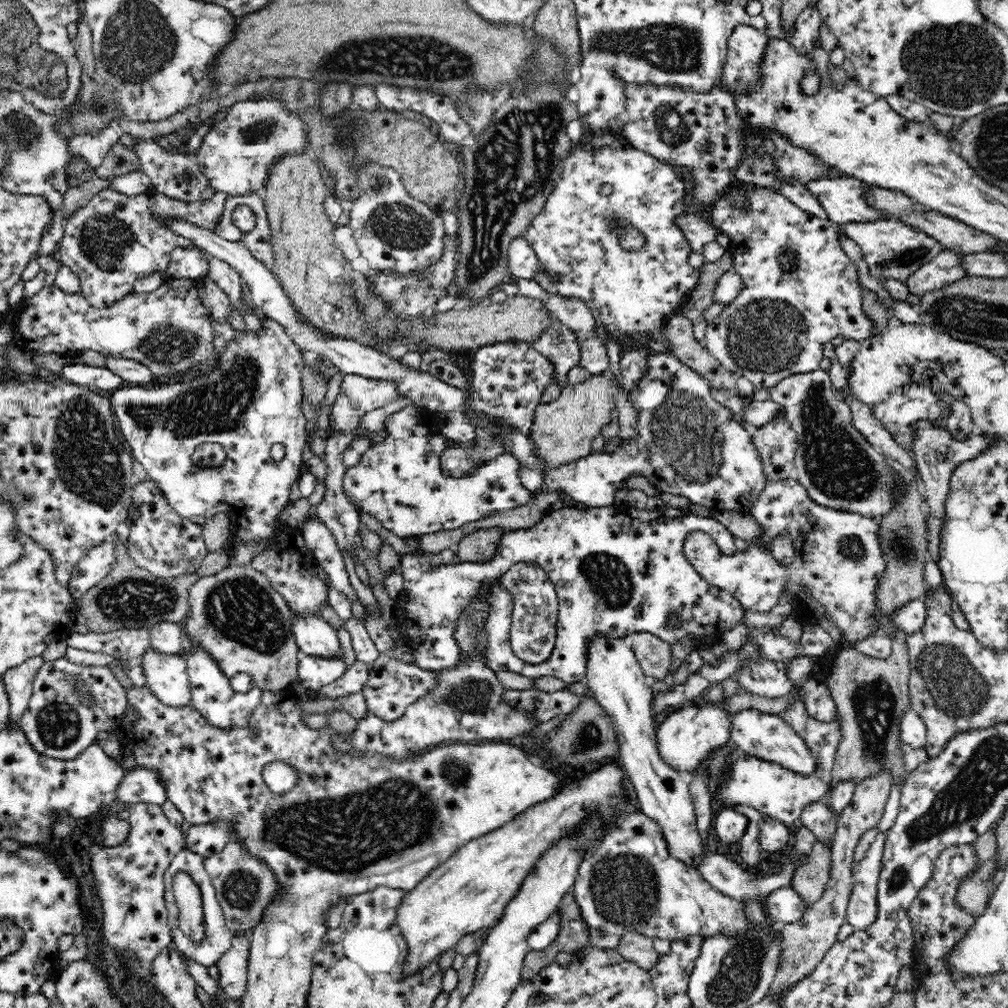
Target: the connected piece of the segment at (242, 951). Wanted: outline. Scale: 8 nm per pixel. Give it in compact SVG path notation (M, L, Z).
M244 935L234 938L231 948L217 962L220 972L220 989L228 998L238 998L245 992L248 982L248 956L250 956L250 937Z

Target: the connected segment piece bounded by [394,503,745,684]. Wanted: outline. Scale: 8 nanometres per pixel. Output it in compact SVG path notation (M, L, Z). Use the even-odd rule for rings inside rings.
M613 504L608 507L591 508L567 507L551 510L532 528L520 528L504 532L500 537L499 546L492 560L476 562L452 562L440 564L432 568L424 553L399 555L400 568L404 583L403 594L394 606L396 624L404 626L404 642L412 648L413 663L428 671L436 671L457 665L463 652L456 648L453 640L453 628L458 615L473 601L479 593L479 588L492 585L488 592L490 610L486 622L486 652L484 661L494 672L510 671L530 678L540 676L556 676L567 684L584 682L587 667L587 648L589 642L596 636L610 635L624 638L638 632L649 632L661 638L667 644L676 644L682 638L702 638L702 646L710 644L714 636L724 634L738 626L744 620L745 608L740 601L728 591L708 583L684 556L684 540L692 532L704 531L712 536L724 556L732 556L736 552L734 538L721 522L713 516L700 518L694 514L686 514L686 509L662 507L657 509L638 509L628 504ZM519 563L538 565L546 571L550 582L557 590L559 612L557 614L557 638L550 658L540 664L530 664L520 660L511 649L509 632L511 629L511 614L513 613L513 596L499 586L499 578L504 576L512 566ZM677 615L681 626L668 627L666 620Z

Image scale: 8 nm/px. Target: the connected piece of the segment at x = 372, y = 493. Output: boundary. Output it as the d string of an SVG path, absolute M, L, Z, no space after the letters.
M414 404L406 405L384 420L383 430L388 433L383 441L368 447L358 464L346 470L343 481L343 492L354 509L374 516L386 530L392 534L408 539L419 538L423 534L432 534L441 530L456 530L475 520L480 520L508 509L530 504L535 498L532 492L522 486L518 470L520 463L511 455L500 454L496 460L476 465L472 473L452 476L444 473L441 456L448 452L452 442L442 433L442 420L436 414Z

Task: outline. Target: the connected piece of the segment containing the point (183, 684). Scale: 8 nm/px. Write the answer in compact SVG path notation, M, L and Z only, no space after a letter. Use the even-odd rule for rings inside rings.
M148 647L137 659L143 668L145 686L163 704L184 708L191 704L191 688L184 658L176 653L161 653Z

